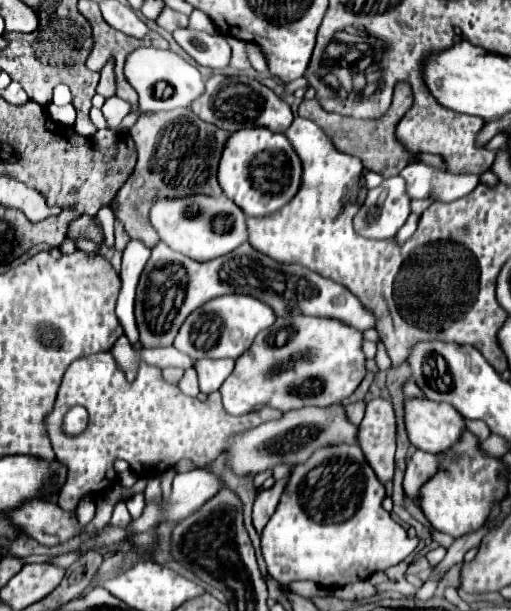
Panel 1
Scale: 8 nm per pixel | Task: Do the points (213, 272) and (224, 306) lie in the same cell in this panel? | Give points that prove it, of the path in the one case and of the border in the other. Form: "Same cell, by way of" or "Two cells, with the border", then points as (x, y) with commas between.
Two cells, with the border (187, 320), (188, 316), (192, 315), (192, 312), (220, 296), (245, 294), (254, 296), (254, 298), (264, 302)

